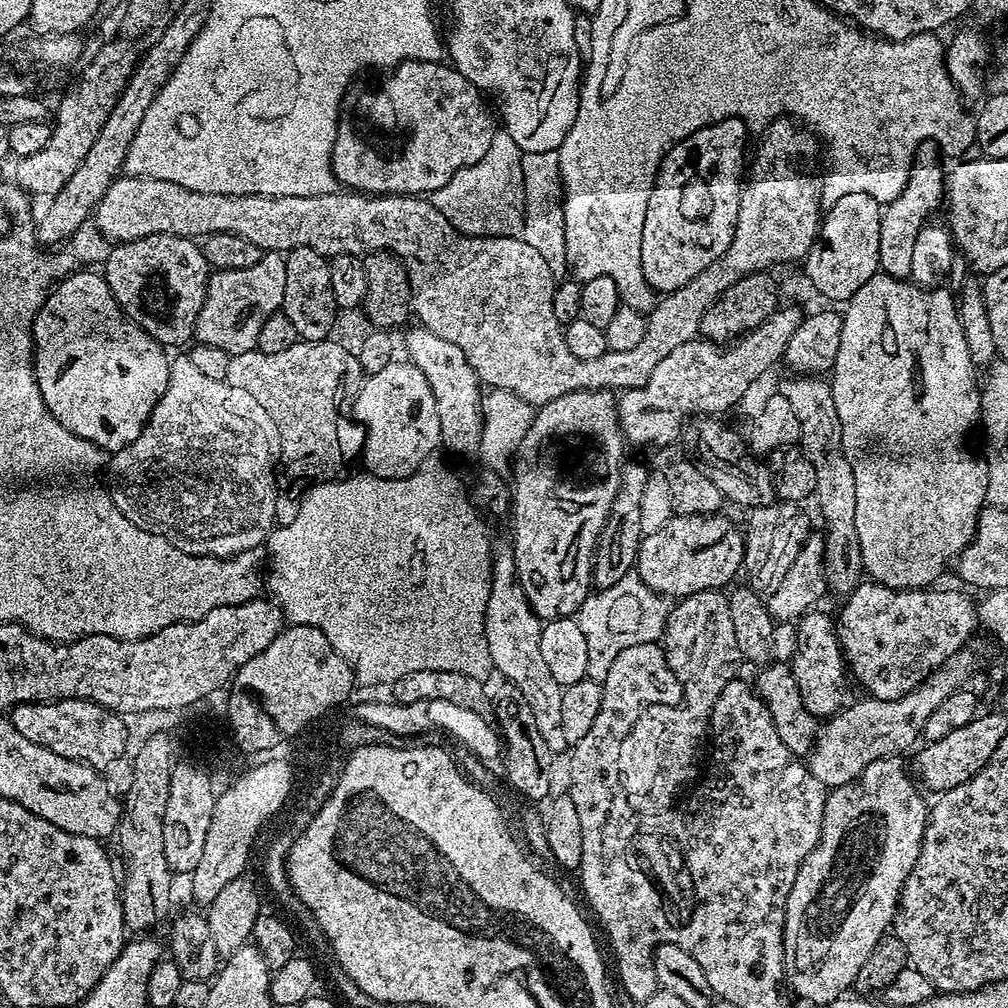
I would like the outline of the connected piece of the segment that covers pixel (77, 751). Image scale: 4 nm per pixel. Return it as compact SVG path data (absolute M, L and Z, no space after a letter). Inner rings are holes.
M42 700L38 704L18 704L11 709L12 725L30 742L54 750L62 758L105 770L124 752L128 744L125 717L95 704L92 700Z

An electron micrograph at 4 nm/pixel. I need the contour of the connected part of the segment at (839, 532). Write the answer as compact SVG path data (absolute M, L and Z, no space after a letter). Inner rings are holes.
M792 374L789 377L789 380L778 384L778 390L790 401L790 407L800 423L798 447L810 466L814 466L814 500L820 503L820 516L824 519L824 573L828 589L831 593L847 596L862 582L864 571L858 529L854 524L854 470L850 470L850 462L842 446L842 422L838 422L832 385L827 379L807 374Z

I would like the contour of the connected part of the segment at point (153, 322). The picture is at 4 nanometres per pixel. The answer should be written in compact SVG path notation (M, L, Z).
M150 234L146 238L117 243L109 251L108 257L102 261L102 275L104 281L110 286L114 298L120 303L120 309L137 326L146 330L150 338L154 338L159 344L165 346L184 343L187 345L193 339L196 319L202 310L202 302L206 298L210 275L204 249L195 239L170 234Z

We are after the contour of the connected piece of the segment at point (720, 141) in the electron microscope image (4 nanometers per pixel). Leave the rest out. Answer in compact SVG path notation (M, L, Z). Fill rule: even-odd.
M731 116L690 134L681 144L675 144L664 153L656 185L652 187L650 202L646 206L646 222L642 226L642 274L646 274L646 282L653 292L665 294L684 288L694 274L706 270L706 266L730 246L738 222L742 187L740 167L744 164L744 139L748 132L749 127L744 121Z

